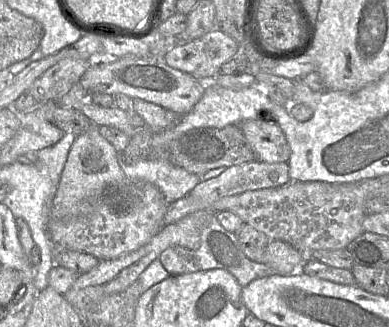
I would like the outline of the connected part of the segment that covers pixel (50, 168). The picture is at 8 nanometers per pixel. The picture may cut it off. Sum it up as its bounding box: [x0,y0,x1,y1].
[36,133,76,185]

